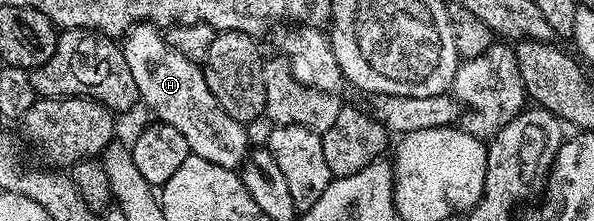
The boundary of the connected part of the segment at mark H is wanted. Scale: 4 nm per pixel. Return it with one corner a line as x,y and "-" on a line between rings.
139,22
127,31
123,38
123,49
127,68
131,68
131,76
135,79
135,88
139,88
141,102
149,105
161,117
158,119
164,125
174,126
183,132
190,154
211,160
211,164
219,164
228,170
237,170
245,165
251,153
246,123
232,118
219,104
219,100
215,100
211,88
207,88
204,69
194,59
175,52
175,48
166,44
164,33
148,22

